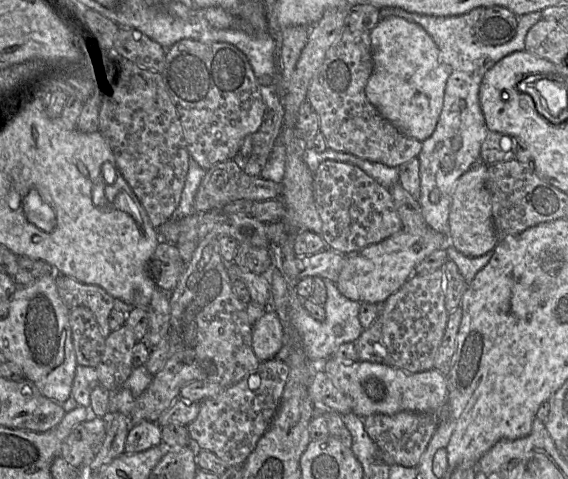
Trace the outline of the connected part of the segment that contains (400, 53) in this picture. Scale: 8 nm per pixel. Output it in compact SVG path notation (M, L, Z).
M390 16L370 31L373 71L365 94L376 110L407 137L423 141L435 130L451 73L432 37L417 23Z

